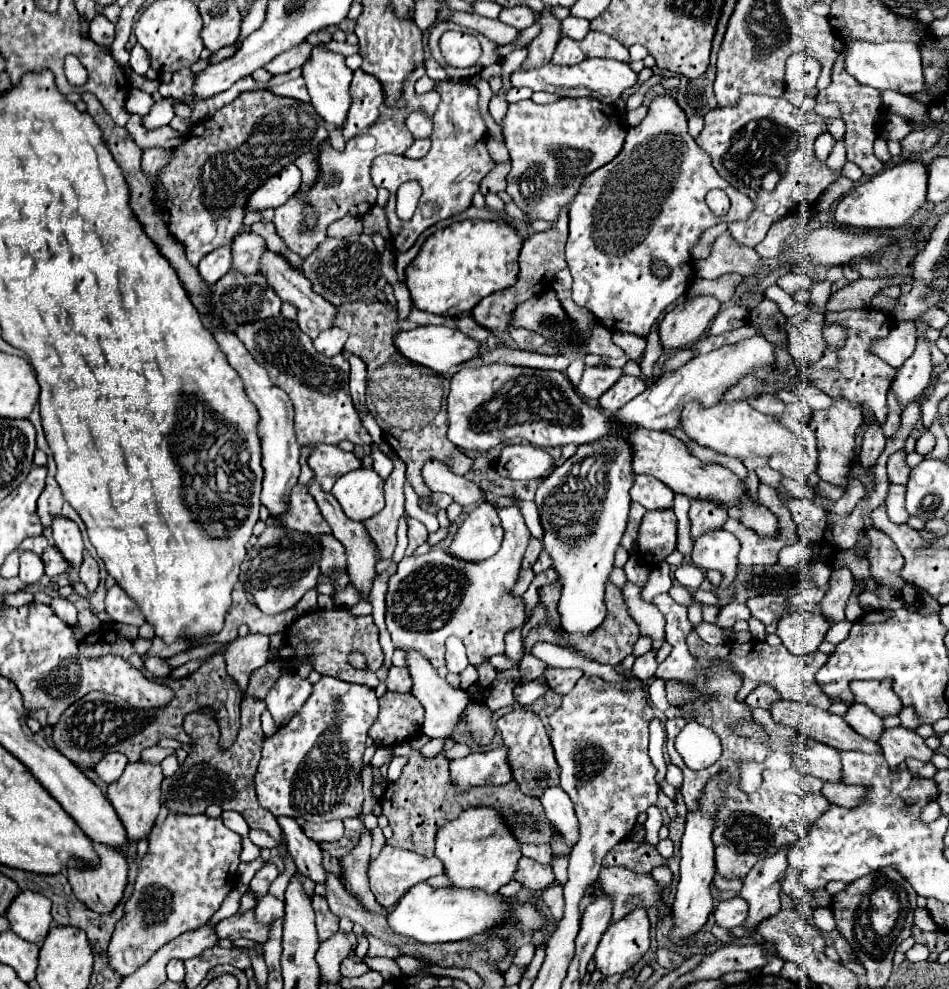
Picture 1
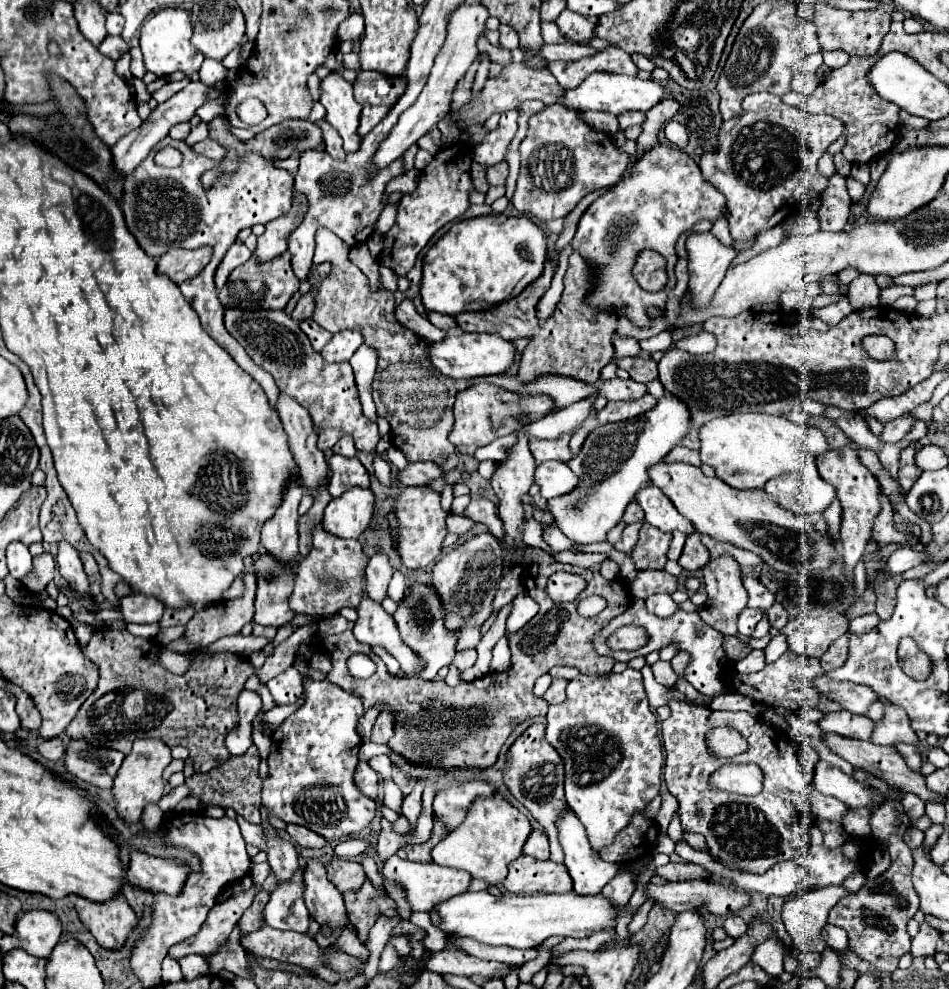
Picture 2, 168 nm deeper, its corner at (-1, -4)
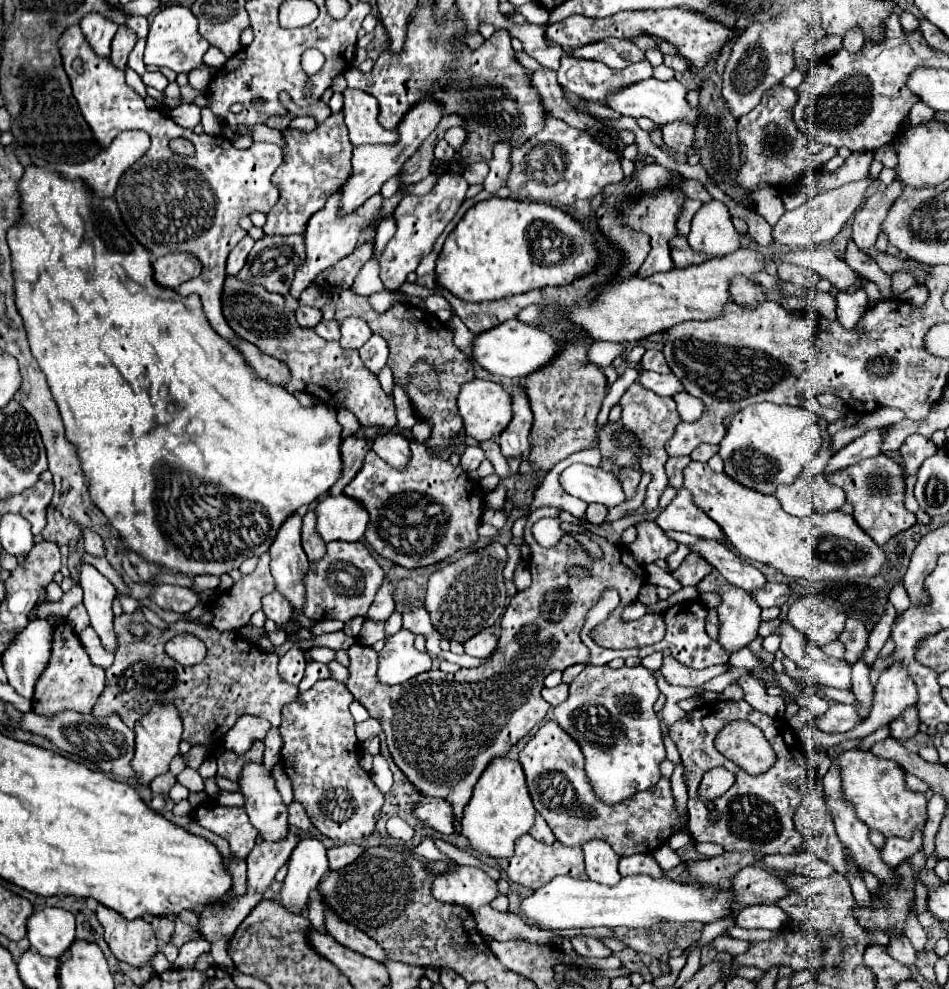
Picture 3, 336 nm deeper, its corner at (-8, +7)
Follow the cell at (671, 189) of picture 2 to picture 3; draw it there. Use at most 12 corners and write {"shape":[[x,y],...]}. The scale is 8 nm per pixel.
{"shape":[[677,185],[621,207],[625,225],[651,235],[639,277],[673,269],[669,241],[683,207]]}

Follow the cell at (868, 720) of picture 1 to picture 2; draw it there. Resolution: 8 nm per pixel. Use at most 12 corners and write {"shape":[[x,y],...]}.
{"shape":[[828,712],[820,720],[824,732],[870,740],[874,722],[868,716]]}

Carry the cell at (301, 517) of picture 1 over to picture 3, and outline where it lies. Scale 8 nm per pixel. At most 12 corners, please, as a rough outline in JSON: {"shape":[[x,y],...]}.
{"shape":[[333,541],[305,577],[315,621],[365,617],[383,569]]}

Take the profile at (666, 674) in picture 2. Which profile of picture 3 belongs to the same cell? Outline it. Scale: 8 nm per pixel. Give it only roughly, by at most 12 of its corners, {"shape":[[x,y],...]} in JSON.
{"shape":[[673,657],[661,673],[669,685],[699,687],[725,673],[725,665],[689,669]]}

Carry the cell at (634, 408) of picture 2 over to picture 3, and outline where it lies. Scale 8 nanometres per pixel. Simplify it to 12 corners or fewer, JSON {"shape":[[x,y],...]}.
{"shape":[[635,381],[621,397],[621,423],[643,445],[651,473],[645,507],[657,507],[665,443],[679,419],[675,401]]}

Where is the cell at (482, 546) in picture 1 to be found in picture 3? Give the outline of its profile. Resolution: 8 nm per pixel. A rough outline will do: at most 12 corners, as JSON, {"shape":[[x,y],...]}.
{"shape":[[499,541],[431,575],[425,609],[465,643],[505,611]]}

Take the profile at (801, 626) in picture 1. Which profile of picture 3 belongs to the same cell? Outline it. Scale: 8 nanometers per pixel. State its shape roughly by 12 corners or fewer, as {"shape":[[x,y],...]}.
{"shape":[[815,597],[791,603],[787,621],[813,645],[835,641],[847,615]]}

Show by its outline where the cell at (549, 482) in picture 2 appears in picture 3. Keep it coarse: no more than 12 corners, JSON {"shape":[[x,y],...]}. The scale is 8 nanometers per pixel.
{"shape":[[573,463],[563,489],[607,509],[627,501],[619,479]]}

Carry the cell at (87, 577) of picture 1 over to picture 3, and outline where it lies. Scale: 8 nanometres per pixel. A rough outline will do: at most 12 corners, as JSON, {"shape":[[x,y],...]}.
{"shape":[[83,531],[85,551],[105,555],[103,539],[99,533]]}

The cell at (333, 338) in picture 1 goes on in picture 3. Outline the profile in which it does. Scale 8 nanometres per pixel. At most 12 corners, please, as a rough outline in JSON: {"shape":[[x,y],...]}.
{"shape":[[349,317],[341,323],[341,347],[359,349],[369,341],[365,321]]}

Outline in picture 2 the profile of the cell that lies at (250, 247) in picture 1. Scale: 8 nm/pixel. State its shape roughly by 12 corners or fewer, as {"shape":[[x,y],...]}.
{"shape":[[294,194],[292,210],[266,224],[254,250],[260,264],[286,252],[288,234],[306,210]]}

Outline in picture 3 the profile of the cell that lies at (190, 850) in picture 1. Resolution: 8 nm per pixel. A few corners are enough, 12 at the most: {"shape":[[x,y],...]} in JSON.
{"shape":[[207,803],[193,811],[201,827],[227,839],[237,857],[255,847],[257,829],[243,807]]}

